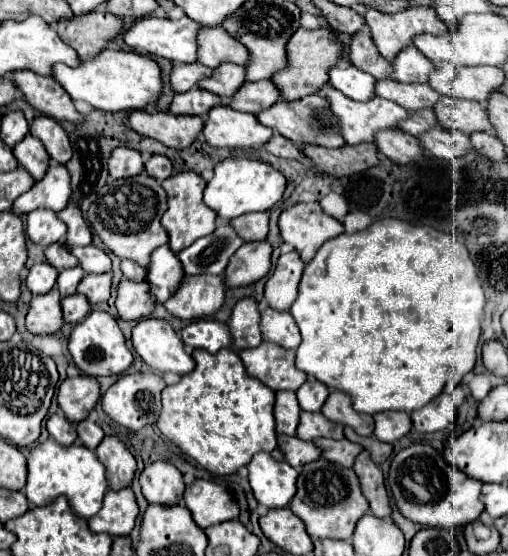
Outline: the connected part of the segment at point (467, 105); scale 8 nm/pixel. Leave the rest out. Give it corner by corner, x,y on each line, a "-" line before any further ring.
440,97
438,105
434,107
434,113
438,117
438,123
446,129
456,129
468,135
476,131
492,131
486,109
476,101

